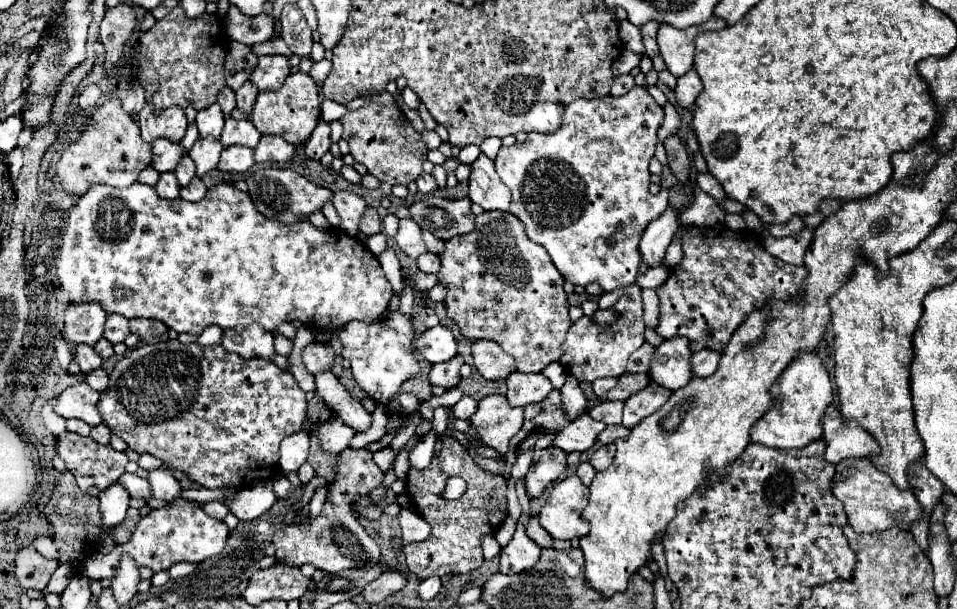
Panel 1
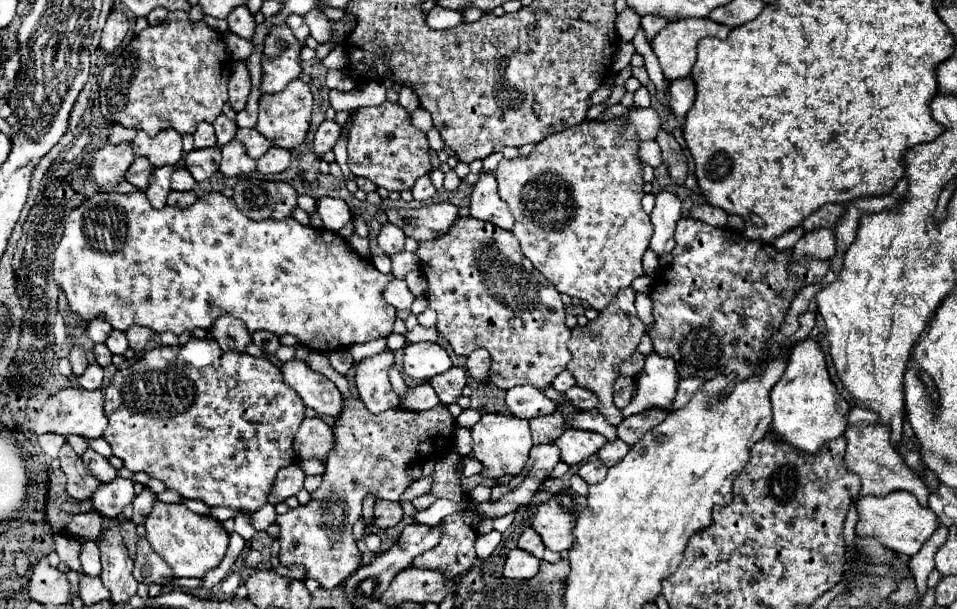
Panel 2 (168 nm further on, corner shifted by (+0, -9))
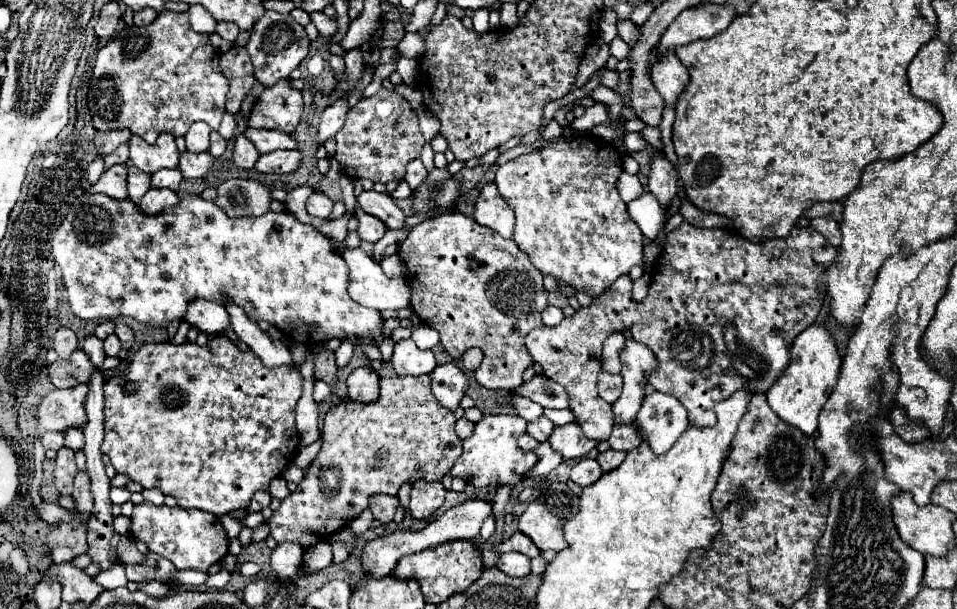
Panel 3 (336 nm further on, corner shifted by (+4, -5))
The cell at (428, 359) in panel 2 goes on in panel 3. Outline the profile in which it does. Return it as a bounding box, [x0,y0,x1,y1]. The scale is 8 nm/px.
[391,338,437,376]

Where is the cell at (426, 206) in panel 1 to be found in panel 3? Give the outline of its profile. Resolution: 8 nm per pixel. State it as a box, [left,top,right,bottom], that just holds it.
[357,190,405,230]

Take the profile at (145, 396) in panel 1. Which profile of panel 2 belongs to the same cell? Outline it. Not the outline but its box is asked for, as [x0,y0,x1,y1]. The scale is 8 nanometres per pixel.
[103,346,305,512]

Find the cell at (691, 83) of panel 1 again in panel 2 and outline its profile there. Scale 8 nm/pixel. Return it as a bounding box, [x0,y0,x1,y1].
[669,76,695,118]

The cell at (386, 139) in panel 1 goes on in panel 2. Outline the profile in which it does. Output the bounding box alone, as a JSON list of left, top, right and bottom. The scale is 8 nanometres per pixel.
[347,102,431,190]

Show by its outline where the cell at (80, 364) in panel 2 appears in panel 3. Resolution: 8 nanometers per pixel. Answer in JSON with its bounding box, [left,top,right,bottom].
[53,330,77,358]

